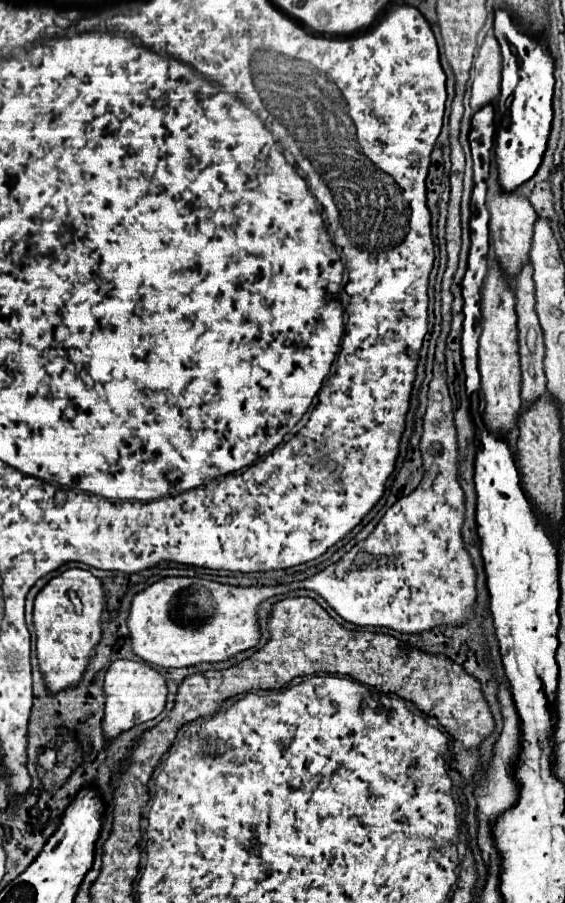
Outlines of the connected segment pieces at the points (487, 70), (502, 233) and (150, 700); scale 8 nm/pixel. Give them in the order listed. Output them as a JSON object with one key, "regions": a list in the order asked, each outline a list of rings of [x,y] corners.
{"regions":[[[[486,34],[478,58],[474,62],[474,80],[472,80],[472,110],[478,110],[486,104],[494,104],[500,92],[500,72],[502,72],[502,54],[494,34]]],[[[492,156],[492,164],[490,164],[490,178],[488,178],[486,184],[488,184],[486,206],[488,206],[488,212],[490,212],[490,234],[492,234],[492,240],[494,240],[494,254],[500,262],[500,266],[504,268],[504,272],[508,276],[516,276],[520,272],[522,264],[526,264],[530,260],[528,252],[530,252],[532,224],[538,218],[538,214],[532,208],[530,200],[526,200],[526,196],[522,196],[518,190],[506,192],[506,190],[500,188],[494,156]]],[[[116,660],[110,664],[104,680],[104,696],[106,696],[106,714],[104,714],[103,730],[106,738],[115,738],[124,730],[138,726],[156,718],[166,704],[166,682],[164,678],[150,668],[142,660]]]]}

